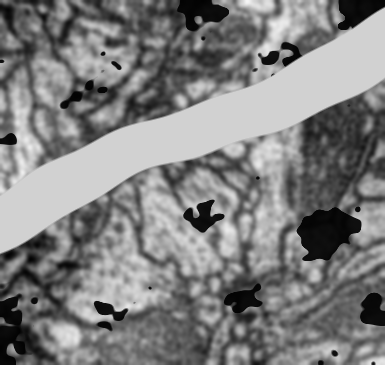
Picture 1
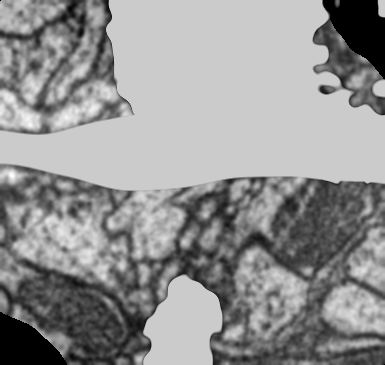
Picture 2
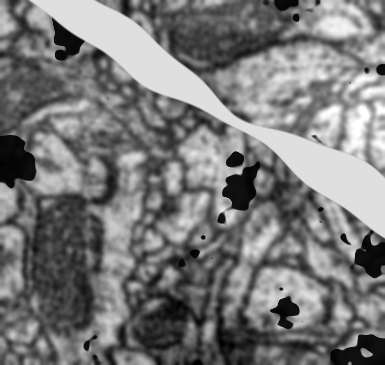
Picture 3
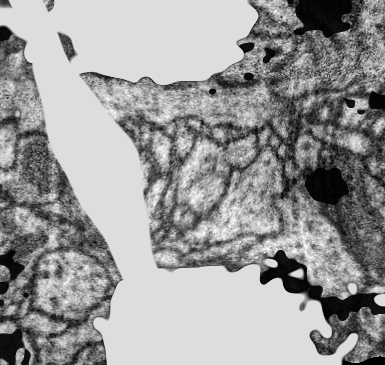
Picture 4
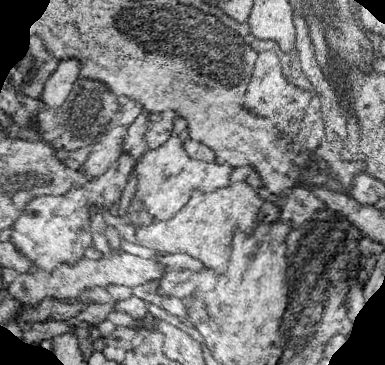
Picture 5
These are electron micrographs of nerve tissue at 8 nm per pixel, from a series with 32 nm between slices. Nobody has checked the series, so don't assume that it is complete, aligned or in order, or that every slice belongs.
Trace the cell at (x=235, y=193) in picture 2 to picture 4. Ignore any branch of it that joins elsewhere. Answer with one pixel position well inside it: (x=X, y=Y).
(x=183, y=140)

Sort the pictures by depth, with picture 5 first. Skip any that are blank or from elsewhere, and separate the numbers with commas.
5, 4, 1, 3, 2

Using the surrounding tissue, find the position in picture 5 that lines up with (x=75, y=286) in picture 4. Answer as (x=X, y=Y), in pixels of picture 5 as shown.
(x=58, y=233)

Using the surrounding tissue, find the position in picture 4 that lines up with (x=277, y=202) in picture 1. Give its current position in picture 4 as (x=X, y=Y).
(x=195, y=100)

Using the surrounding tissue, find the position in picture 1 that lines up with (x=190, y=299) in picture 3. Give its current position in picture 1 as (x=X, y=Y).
(x=189, y=68)

